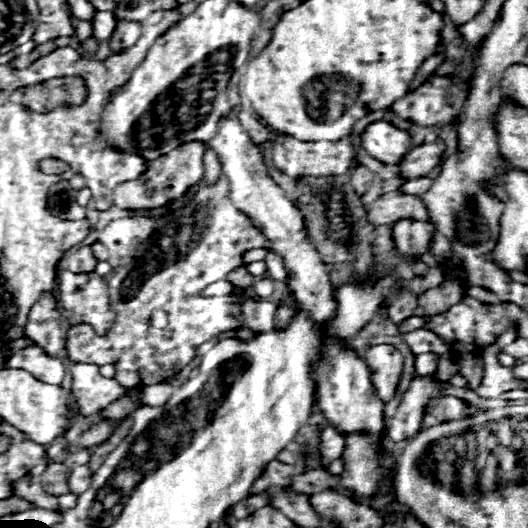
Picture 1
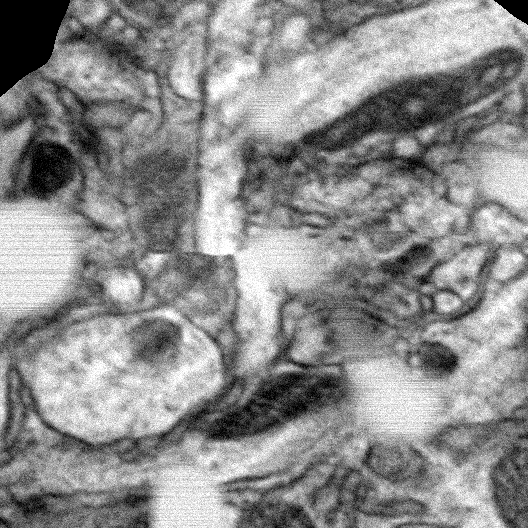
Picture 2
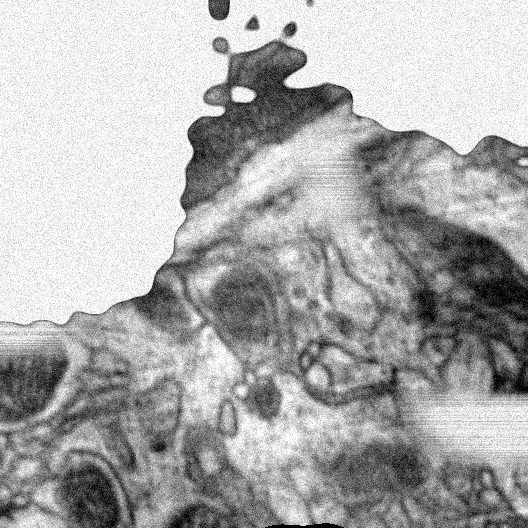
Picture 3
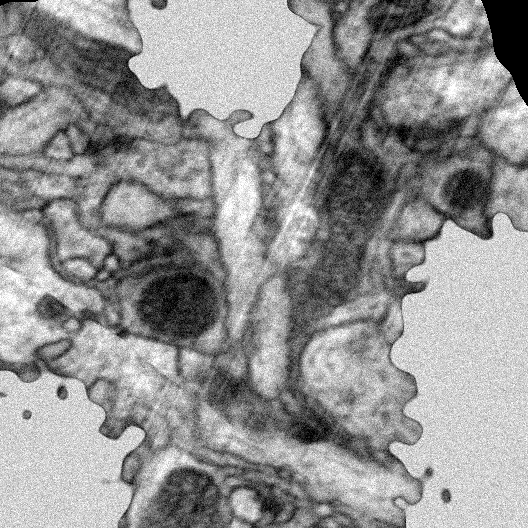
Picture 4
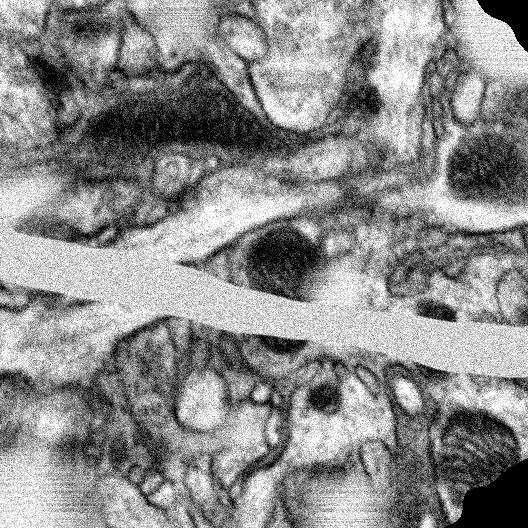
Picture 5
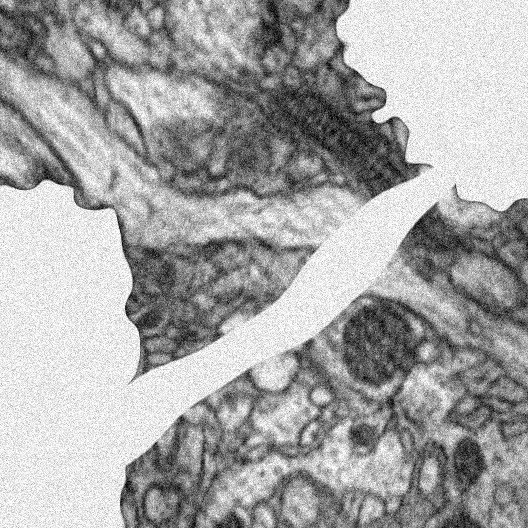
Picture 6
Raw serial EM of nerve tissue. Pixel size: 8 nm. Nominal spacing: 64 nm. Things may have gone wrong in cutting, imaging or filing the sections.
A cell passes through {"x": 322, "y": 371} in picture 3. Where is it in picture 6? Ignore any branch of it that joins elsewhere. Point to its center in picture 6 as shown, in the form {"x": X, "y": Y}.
{"x": 310, "y": 431}

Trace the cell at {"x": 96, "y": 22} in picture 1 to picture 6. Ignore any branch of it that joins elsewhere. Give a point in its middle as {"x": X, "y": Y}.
{"x": 505, "y": 389}

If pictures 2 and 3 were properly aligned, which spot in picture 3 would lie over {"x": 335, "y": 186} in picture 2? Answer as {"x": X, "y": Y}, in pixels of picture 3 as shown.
{"x": 368, "y": 246}

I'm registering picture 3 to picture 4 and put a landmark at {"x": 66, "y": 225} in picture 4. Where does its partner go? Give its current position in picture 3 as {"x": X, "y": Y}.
{"x": 365, "y": 374}

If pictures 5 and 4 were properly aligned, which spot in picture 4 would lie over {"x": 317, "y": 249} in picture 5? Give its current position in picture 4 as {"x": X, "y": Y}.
{"x": 190, "y": 340}

